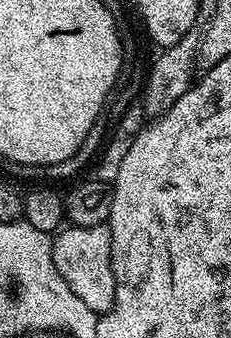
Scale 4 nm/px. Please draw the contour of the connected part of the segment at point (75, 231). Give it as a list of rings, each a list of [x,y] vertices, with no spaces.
[[[107,224],[94,227],[68,225],[52,237],[52,258],[58,275],[66,279],[66,287],[90,307],[97,315],[110,311],[114,303],[114,273],[112,271],[112,252],[110,251],[110,231]]]

